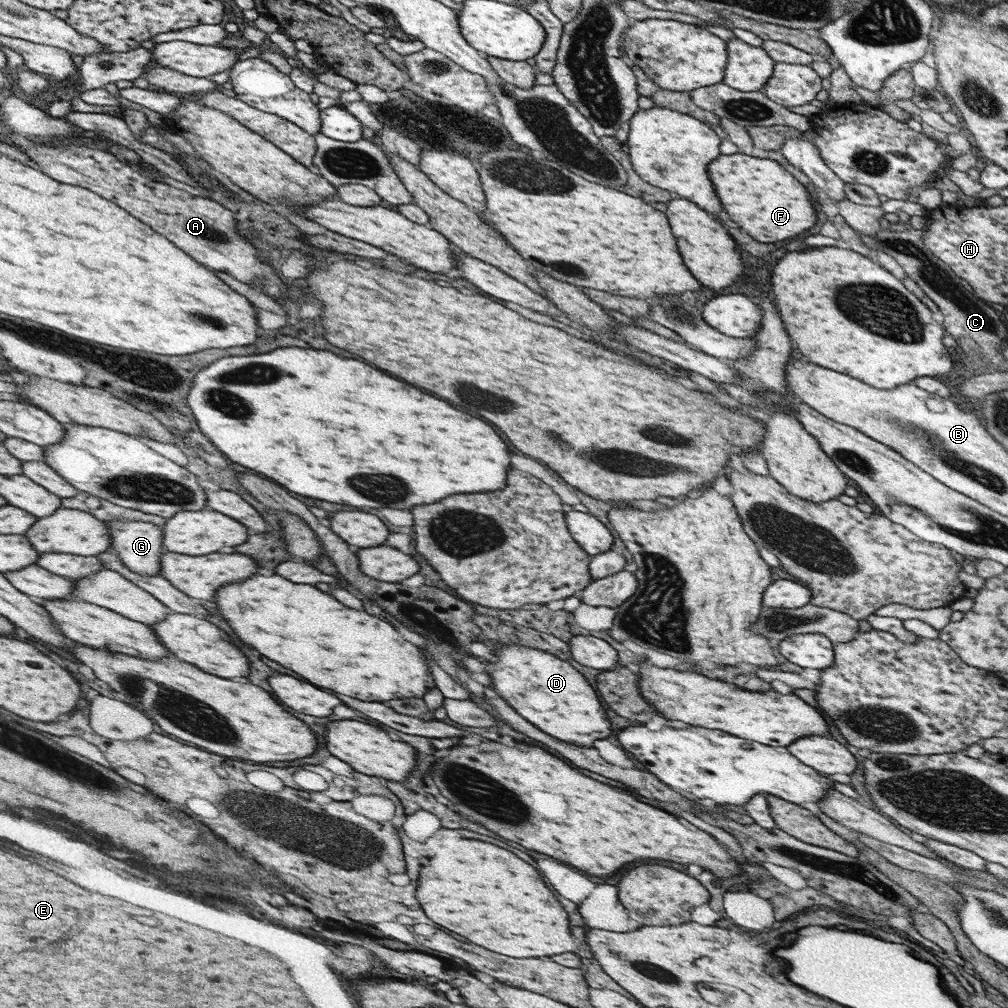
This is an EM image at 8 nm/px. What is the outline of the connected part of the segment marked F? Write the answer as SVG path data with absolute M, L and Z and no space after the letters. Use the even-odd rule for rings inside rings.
M744 153L721 154L708 166L708 172L724 210L758 242L780 242L816 224L810 192L774 160L752 158Z

